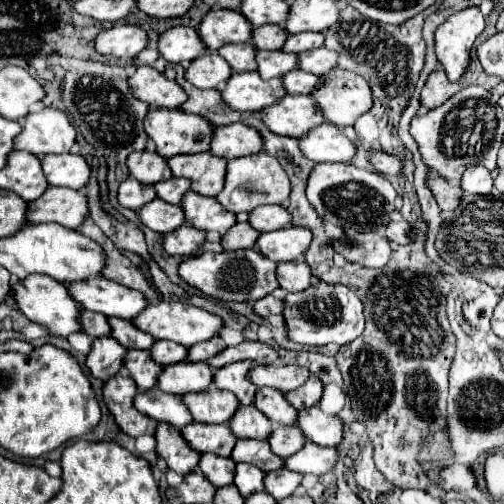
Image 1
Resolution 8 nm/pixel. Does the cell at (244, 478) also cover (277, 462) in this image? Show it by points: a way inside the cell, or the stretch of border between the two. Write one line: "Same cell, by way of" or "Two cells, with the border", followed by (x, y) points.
Two cells, with the border (236, 464), (240, 462), (250, 463), (255, 467), (260, 467), (261, 471), (265, 472)

